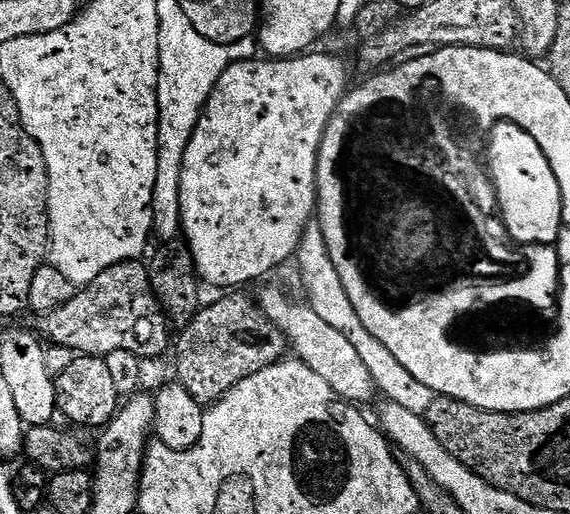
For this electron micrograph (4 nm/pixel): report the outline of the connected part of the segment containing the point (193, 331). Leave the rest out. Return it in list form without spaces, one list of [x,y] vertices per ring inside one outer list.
[[[231,291],[212,305],[204,304],[195,318],[182,326],[183,334],[178,334],[174,342],[174,376],[203,407],[214,405],[241,379],[249,379],[249,375],[275,365],[288,352],[283,332],[243,293],[246,292]]]

